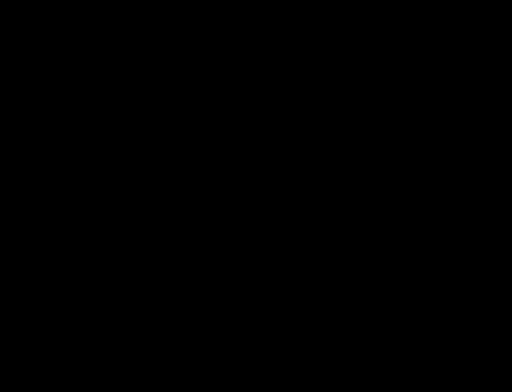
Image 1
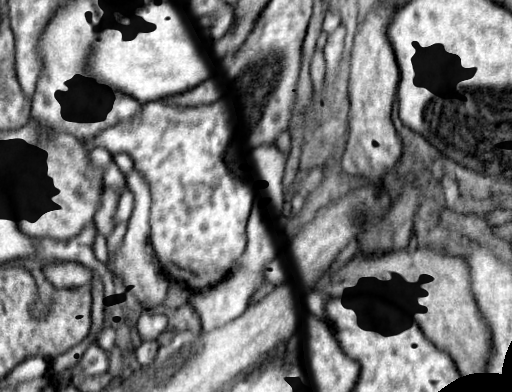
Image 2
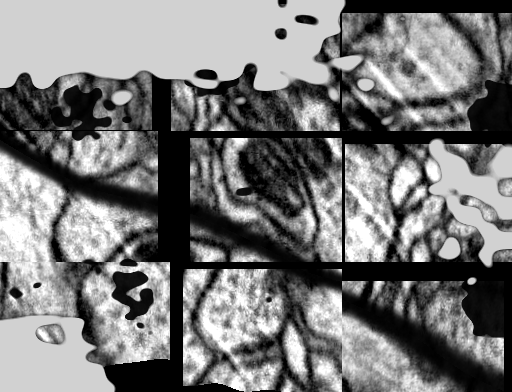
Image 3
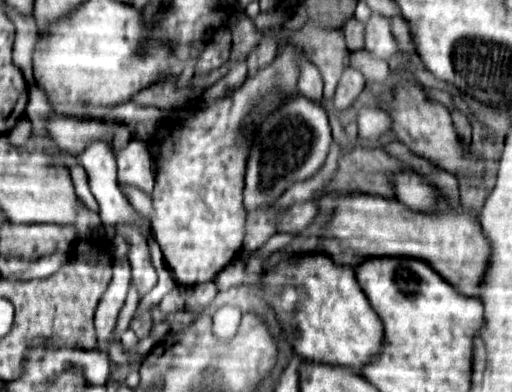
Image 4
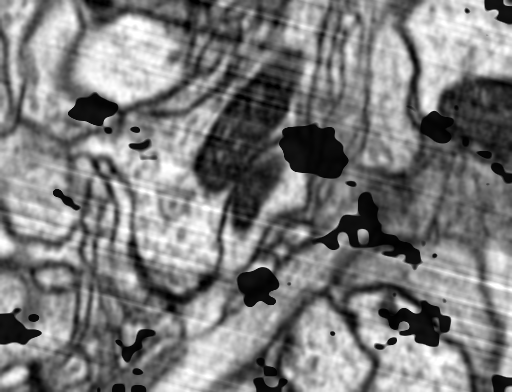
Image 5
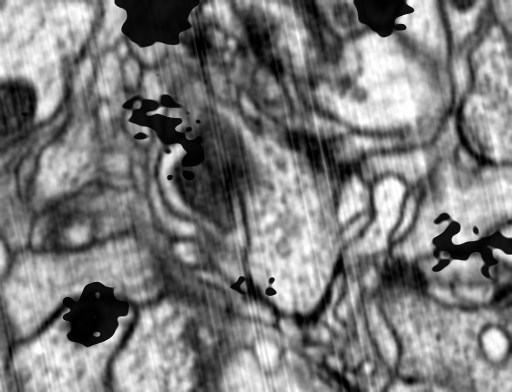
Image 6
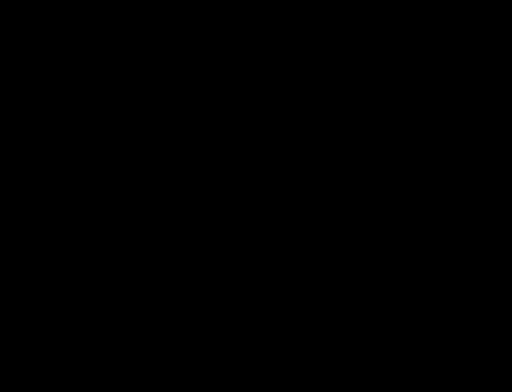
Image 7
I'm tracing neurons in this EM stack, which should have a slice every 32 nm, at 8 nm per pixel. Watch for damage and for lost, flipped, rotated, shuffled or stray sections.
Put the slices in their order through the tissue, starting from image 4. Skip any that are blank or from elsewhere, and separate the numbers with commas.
4, 6, 3, 5, 2

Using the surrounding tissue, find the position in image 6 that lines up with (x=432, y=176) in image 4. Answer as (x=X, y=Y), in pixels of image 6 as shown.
(x=57, y=218)

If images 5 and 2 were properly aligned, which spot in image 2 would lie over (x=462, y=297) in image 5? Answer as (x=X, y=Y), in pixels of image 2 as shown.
(x=447, y=302)

